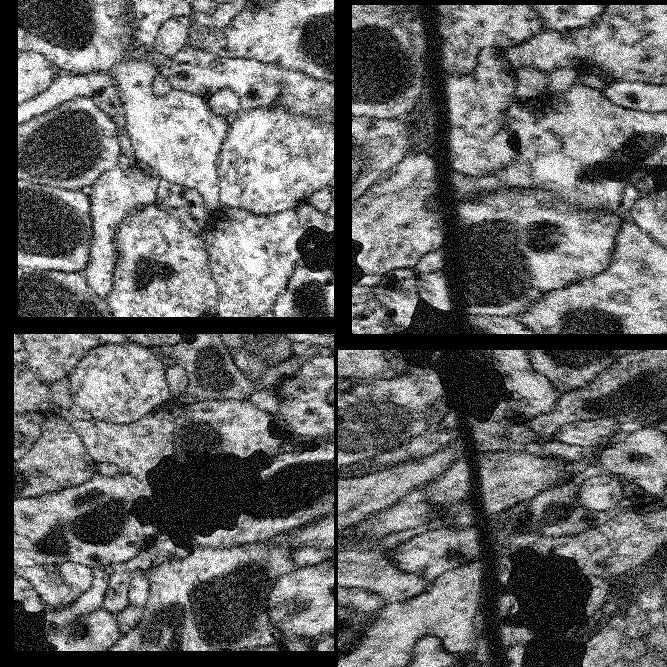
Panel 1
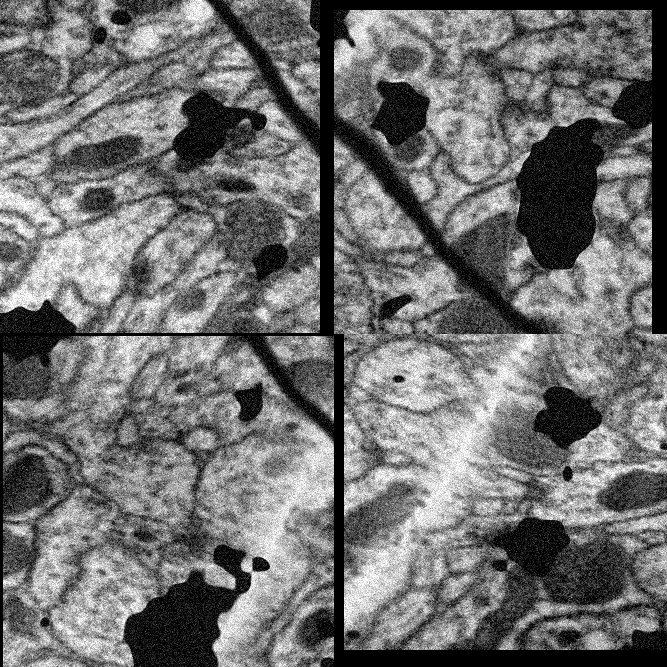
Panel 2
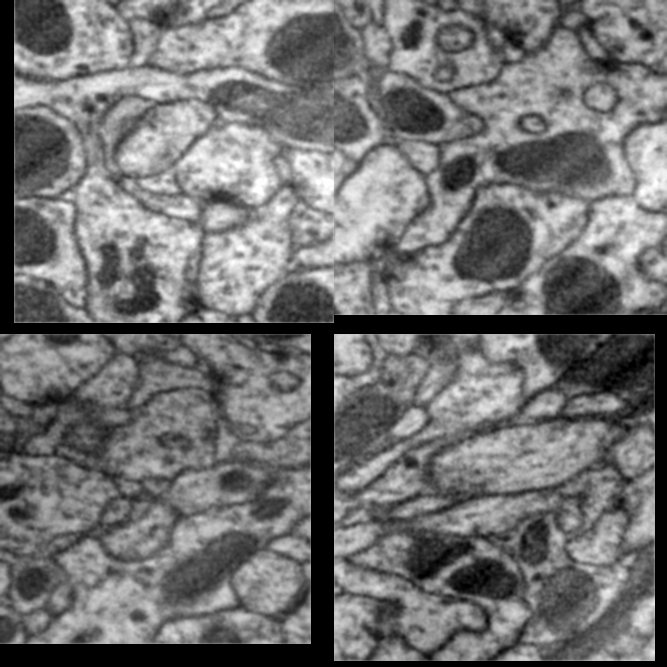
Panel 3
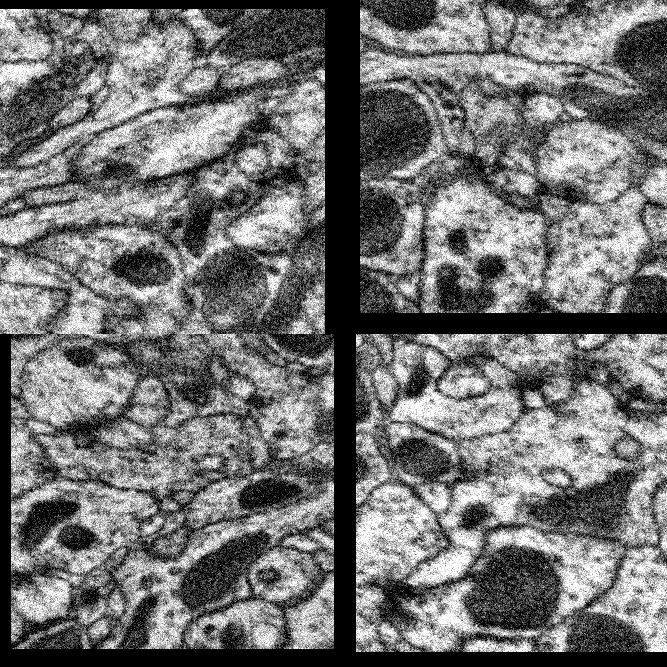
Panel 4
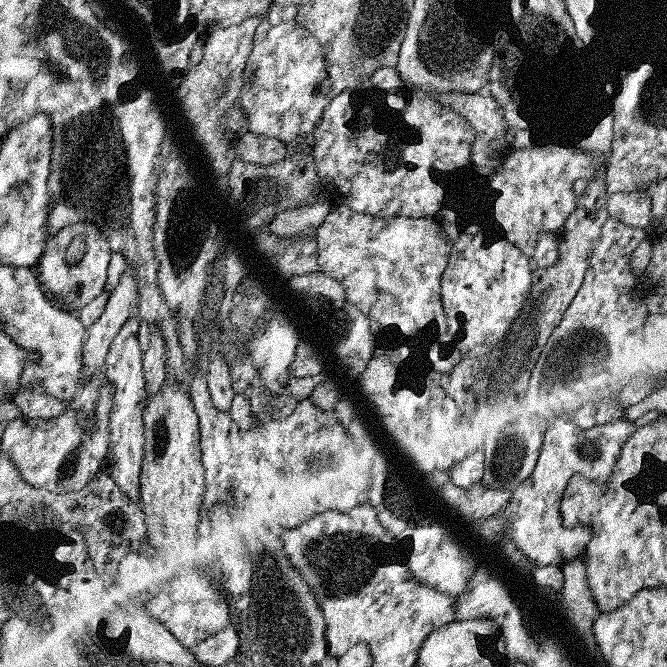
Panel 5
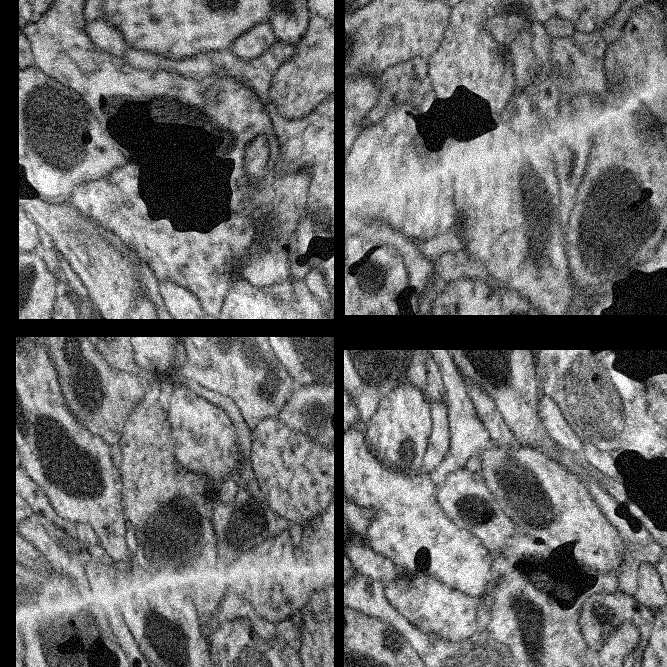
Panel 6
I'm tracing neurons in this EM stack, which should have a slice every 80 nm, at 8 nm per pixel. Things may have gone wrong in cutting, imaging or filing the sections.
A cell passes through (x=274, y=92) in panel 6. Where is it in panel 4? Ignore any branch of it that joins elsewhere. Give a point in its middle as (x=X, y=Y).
(x=417, y=370)

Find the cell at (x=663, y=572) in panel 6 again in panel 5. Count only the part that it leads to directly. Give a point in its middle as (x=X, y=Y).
(x=234, y=560)

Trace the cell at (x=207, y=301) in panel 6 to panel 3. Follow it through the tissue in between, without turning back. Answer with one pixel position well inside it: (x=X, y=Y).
(x=577, y=300)

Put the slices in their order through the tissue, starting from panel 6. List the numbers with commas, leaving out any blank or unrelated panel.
6, 2, 1, 5, 4, 3

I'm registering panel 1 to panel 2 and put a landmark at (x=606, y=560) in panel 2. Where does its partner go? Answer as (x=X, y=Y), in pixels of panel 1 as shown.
(x=245, y=595)

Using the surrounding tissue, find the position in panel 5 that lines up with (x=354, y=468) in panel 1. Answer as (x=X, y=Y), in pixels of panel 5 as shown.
(x=215, y=295)

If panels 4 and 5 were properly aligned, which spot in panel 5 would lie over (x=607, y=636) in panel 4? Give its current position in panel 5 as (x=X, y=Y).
(x=361, y=566)

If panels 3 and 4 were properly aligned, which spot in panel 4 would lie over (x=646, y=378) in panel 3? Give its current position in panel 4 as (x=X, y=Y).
(x=320, y=40)

